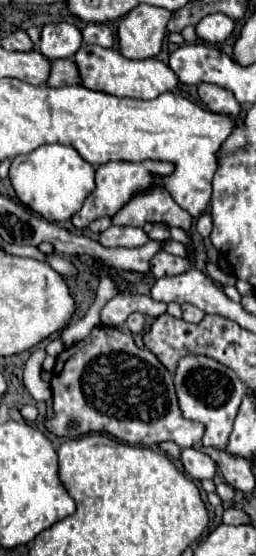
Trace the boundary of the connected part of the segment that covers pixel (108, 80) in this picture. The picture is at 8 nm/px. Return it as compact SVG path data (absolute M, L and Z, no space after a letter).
M81 46L79 52L73 56L73 62L77 64L79 76L81 76L81 86L97 92L105 92L117 98L157 98L159 94L173 90L179 80L175 72L163 64L161 60L127 60L119 54L119 50L113 48L101 48L101 46Z

